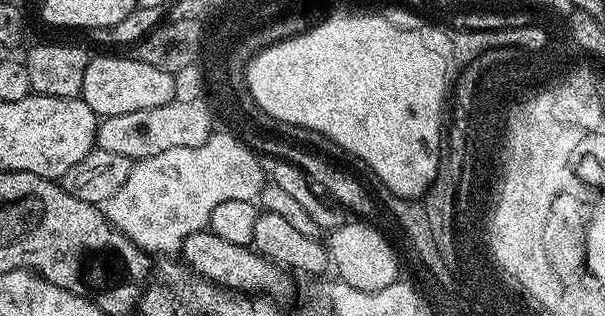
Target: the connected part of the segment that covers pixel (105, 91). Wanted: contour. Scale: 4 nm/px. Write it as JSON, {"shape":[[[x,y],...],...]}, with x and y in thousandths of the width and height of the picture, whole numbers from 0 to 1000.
{"shape":[[[187,171],[149,180],[144,228],[137,237],[137,278],[131,307],[167,373],[203,367],[203,354],[236,354],[263,342],[288,320],[291,253],[278,222],[250,215],[223,180],[192,184]]]}

